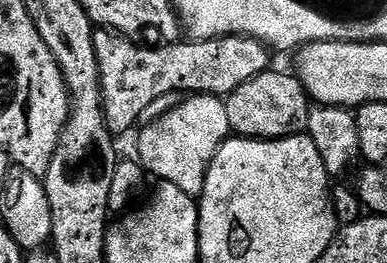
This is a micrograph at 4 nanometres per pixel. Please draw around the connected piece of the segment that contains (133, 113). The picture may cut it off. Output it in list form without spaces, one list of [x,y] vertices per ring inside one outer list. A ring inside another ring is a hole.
[[[98,30],[94,34],[94,45],[98,51],[98,69],[102,75],[102,106],[106,110],[106,124],[114,134],[126,132],[134,123],[139,123],[148,106],[162,96],[193,94],[225,98],[240,90],[244,82],[252,82],[252,78],[271,71],[272,68],[271,49],[252,37],[226,36],[208,41],[186,38],[181,42],[159,43],[159,48],[145,48],[144,45],[133,44],[130,40],[133,39],[129,35],[119,34],[113,30]]]

